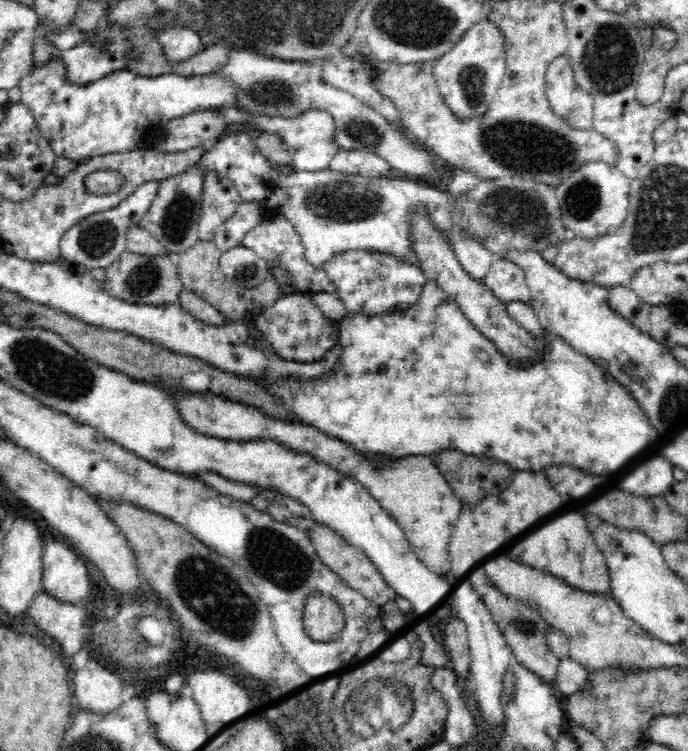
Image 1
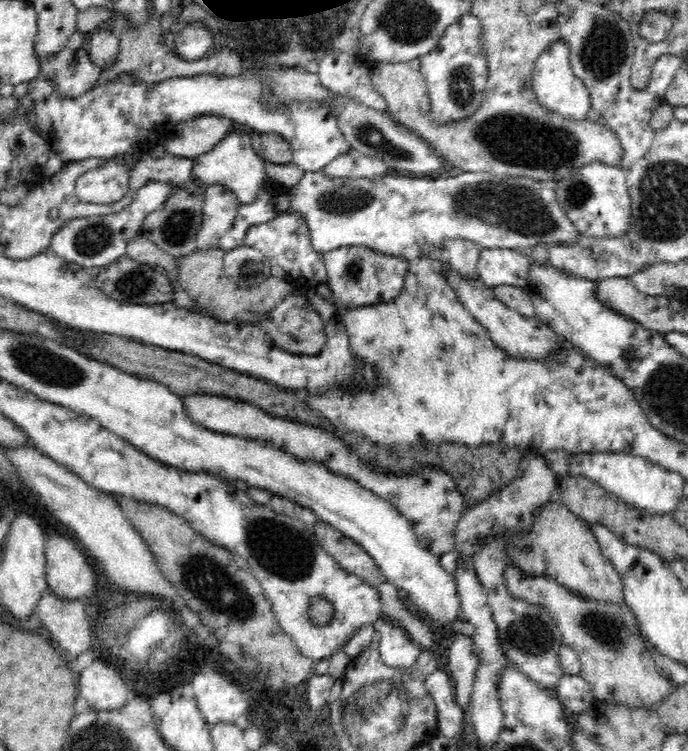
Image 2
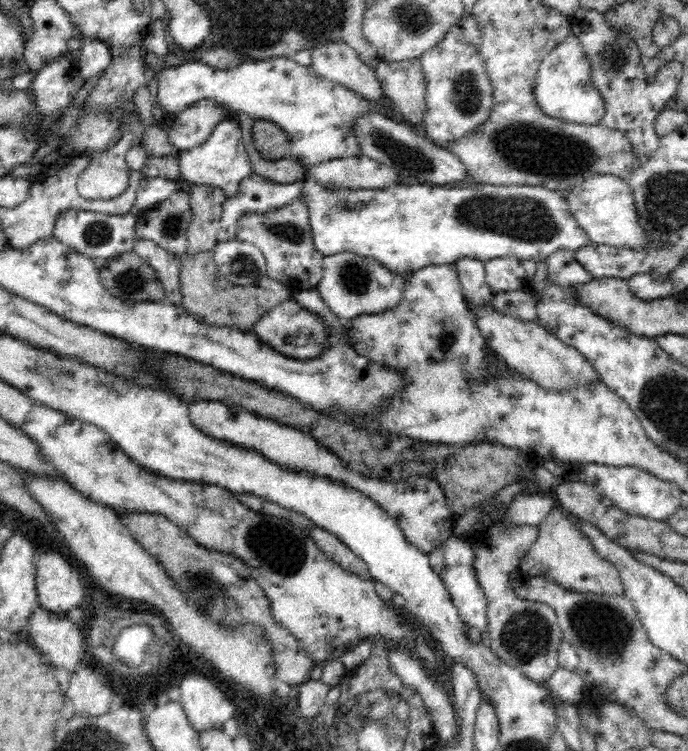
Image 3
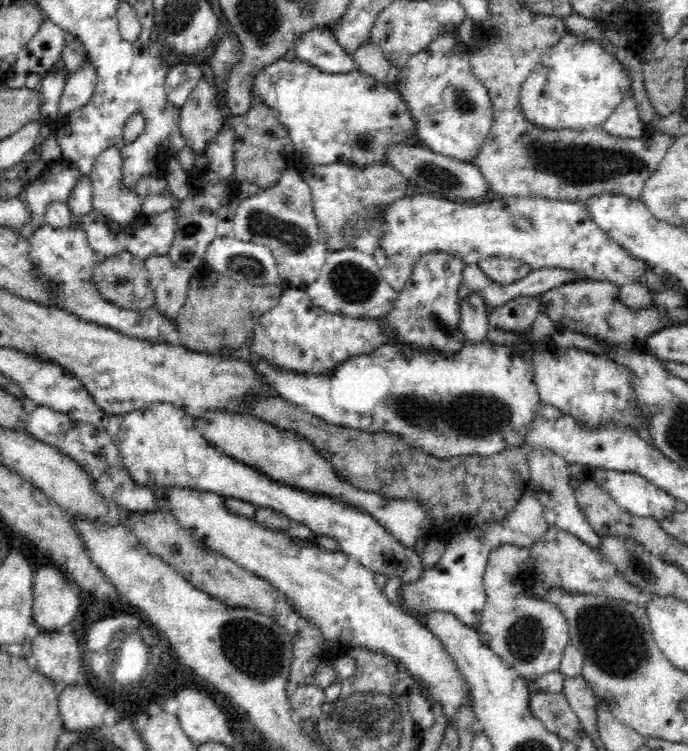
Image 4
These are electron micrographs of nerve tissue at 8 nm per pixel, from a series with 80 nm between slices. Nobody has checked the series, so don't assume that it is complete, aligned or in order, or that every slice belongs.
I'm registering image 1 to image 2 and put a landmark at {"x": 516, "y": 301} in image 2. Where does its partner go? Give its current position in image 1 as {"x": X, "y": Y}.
{"x": 522, "y": 315}

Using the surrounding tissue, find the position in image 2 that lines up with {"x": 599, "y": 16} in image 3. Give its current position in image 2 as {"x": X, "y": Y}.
{"x": 591, "y": 10}

